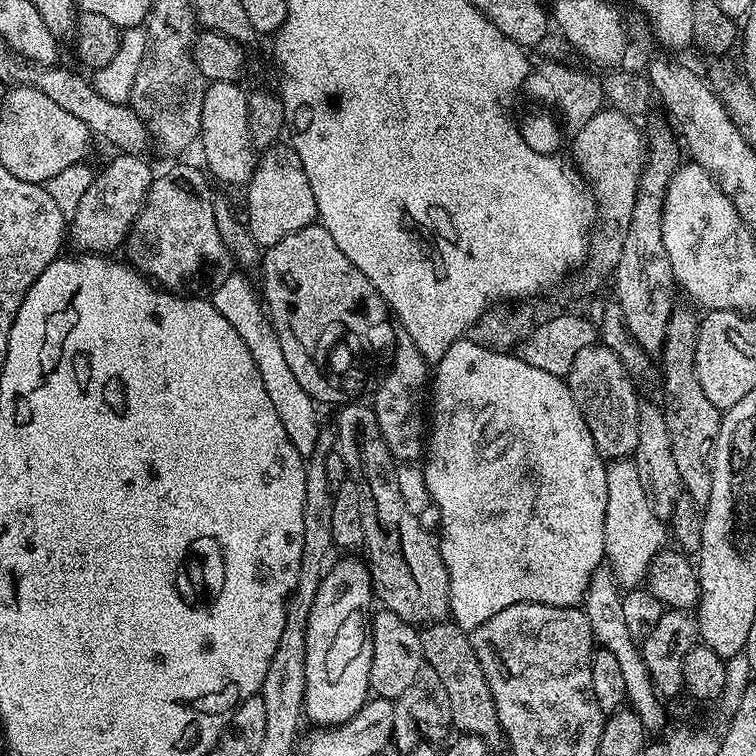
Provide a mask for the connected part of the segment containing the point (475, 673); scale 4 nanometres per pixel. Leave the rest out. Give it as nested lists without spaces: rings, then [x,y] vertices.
[[[436,622],[431,628],[431,632],[426,632],[422,640],[423,647],[428,651],[426,664],[438,674],[440,687],[444,688],[448,695],[453,722],[460,730],[475,729],[472,727],[475,726],[476,720],[480,724],[495,725],[496,704],[492,701],[492,692],[488,689],[488,683],[482,674],[482,666],[472,649],[471,639],[457,624],[451,622]]]

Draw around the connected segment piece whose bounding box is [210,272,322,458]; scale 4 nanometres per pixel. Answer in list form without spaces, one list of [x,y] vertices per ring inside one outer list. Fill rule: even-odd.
[[[235,272],[229,273],[214,287],[216,288],[212,296],[210,295],[210,303],[234,326],[235,332],[250,350],[251,357],[258,366],[266,394],[282,422],[283,429],[286,430],[288,440],[301,457],[313,457],[317,437],[322,429],[316,416],[318,408],[312,396],[306,394],[306,390],[299,385],[298,378],[291,373],[290,366],[286,363],[286,356],[282,352],[281,343],[278,342],[276,330],[266,313],[259,293],[254,292],[251,282],[244,275],[235,274]]]

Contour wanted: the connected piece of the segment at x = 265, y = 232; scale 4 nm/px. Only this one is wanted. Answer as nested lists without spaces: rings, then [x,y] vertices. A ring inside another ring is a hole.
[[[283,142],[267,149],[264,157],[256,160],[246,191],[248,191],[248,232],[261,246],[277,244],[282,238],[302,230],[317,219],[314,190],[310,190],[310,178],[298,158],[295,147],[288,148]]]

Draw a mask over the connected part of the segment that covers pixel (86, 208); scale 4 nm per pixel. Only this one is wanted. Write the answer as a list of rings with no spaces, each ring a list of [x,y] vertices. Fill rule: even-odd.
[[[116,154],[116,157],[105,166],[92,180],[92,185],[80,196],[80,205],[76,213],[70,216],[70,244],[77,248],[80,254],[112,254],[116,247],[125,243],[126,237],[136,220],[136,215],[144,208],[144,200],[154,179],[154,172],[148,169],[145,157],[140,154]]]

